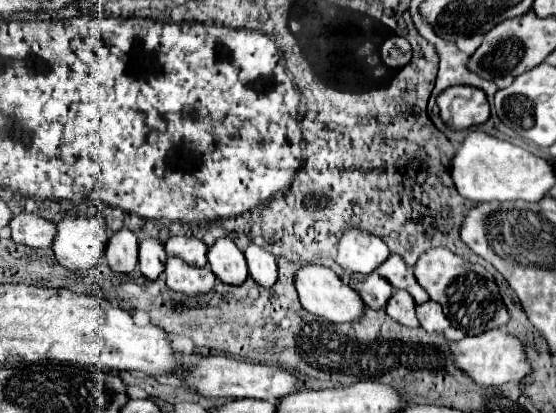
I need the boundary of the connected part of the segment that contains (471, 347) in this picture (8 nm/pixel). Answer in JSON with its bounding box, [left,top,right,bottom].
[451,329,531,387]

